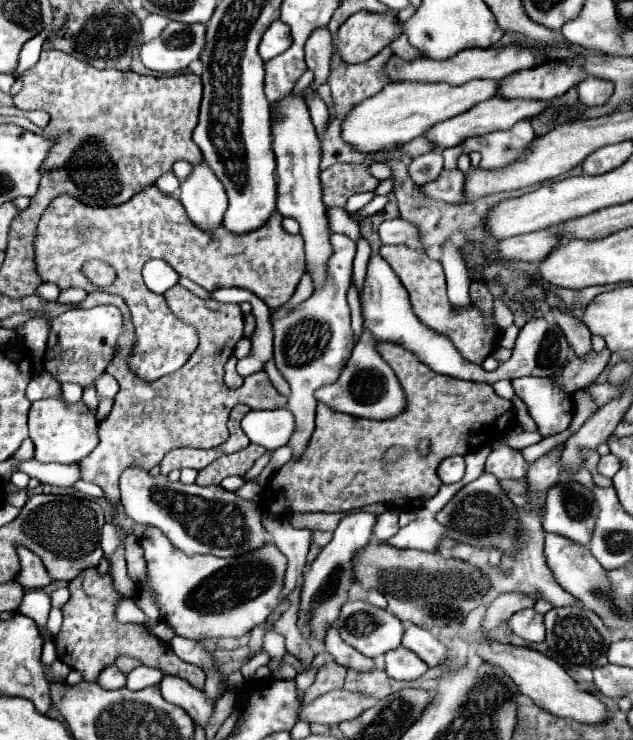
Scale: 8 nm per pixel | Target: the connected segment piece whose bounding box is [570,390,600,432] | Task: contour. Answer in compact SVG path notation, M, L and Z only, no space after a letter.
M586 390L576 392L576 394L572 396L572 402L574 402L574 420L572 420L572 424L570 424L570 430L576 432L576 430L586 422L586 418L588 418L590 414L598 412L600 406L594 402L594 398L592 398Z

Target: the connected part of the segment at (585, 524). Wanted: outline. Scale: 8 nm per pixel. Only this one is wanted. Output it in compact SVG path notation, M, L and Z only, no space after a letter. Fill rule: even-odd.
M578 482L556 484L546 496L544 530L572 538L578 544L590 544L598 520L598 504L588 488Z

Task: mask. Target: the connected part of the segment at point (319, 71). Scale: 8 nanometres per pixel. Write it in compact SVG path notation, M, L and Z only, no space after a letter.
M326 26L314 30L306 40L306 64L314 72L314 84L310 86L314 90L326 82L332 64L332 34Z

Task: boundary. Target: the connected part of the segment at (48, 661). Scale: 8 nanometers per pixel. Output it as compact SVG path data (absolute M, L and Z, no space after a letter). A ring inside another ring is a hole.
M43 639L43 648L42 648L42 662L45 665L52 665L52 663L58 658L58 653L53 639Z

